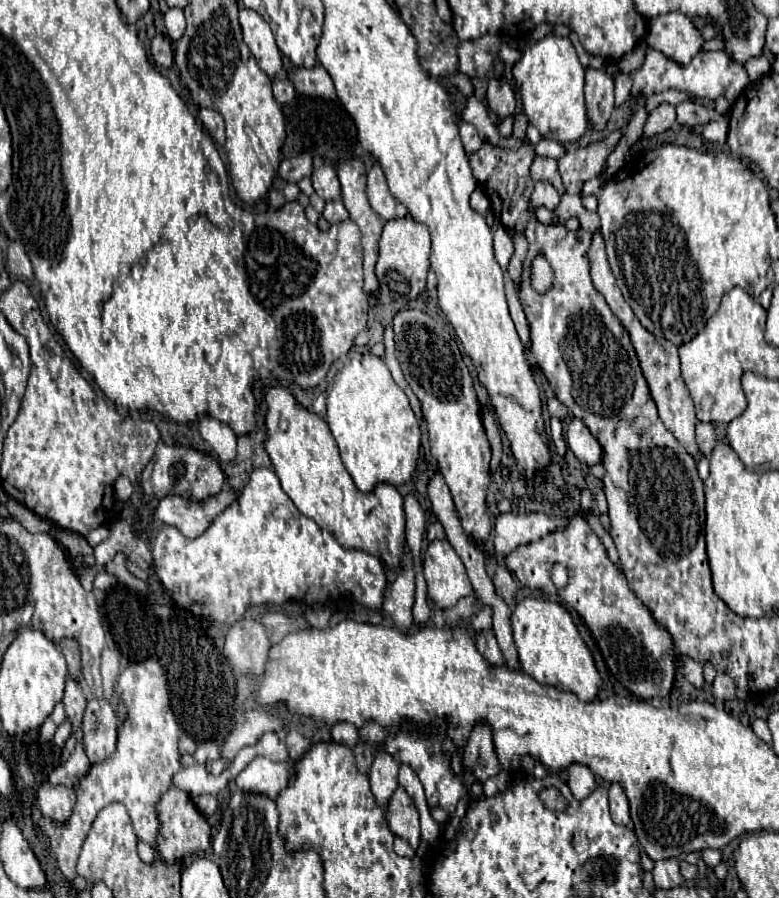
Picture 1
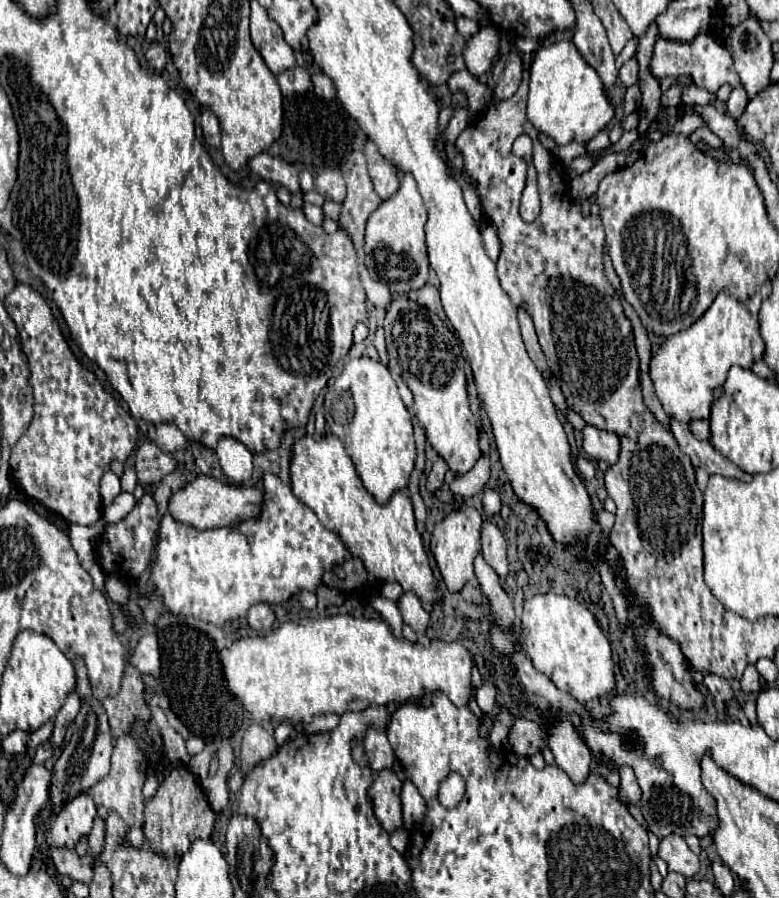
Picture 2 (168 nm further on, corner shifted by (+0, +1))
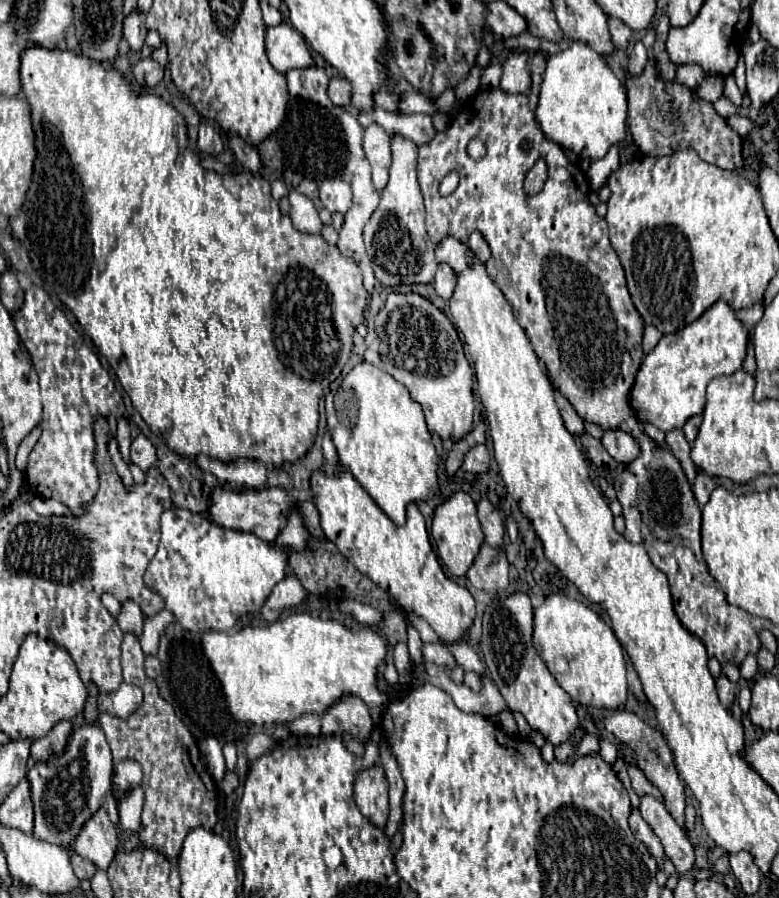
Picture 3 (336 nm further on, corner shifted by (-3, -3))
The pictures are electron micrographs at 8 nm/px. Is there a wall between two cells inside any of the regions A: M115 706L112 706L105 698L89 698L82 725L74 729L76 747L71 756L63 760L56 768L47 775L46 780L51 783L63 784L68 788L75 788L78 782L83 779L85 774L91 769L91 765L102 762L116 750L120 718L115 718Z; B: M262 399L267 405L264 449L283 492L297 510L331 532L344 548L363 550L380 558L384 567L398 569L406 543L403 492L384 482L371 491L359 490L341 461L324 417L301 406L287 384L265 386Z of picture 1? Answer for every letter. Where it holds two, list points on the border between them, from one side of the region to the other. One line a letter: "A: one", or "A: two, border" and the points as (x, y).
A: two, border (82, 725), (84, 752), (92, 763)
B: one

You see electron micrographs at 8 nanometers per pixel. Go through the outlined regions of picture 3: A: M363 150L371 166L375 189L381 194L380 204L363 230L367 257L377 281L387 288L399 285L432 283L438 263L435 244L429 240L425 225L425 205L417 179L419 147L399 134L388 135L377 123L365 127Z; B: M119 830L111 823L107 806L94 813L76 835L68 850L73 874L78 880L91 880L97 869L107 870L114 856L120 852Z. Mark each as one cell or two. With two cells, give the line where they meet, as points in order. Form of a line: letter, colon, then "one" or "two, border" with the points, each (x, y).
A: two, border (391, 136), (391, 164), (388, 167), (387, 183), (380, 192)
B: two, border (69, 856), (76, 852), (89, 860), (97, 868)

